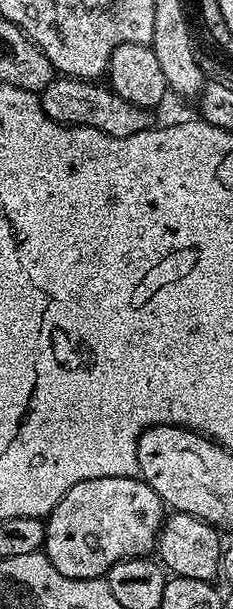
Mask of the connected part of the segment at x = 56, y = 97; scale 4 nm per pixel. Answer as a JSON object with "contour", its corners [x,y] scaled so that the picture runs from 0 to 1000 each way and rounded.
{"contour":[[[262,125],[219,133],[167,153],[176,172],[240,204],[292,204],[322,210],[403,210],[464,223],[545,227],[562,220],[597,220],[661,209],[644,179],[601,177],[494,154],[485,146],[433,135],[391,131],[322,131],[309,125]]]}

